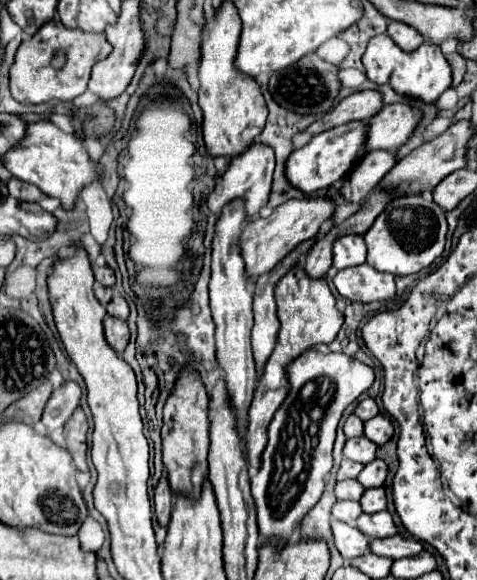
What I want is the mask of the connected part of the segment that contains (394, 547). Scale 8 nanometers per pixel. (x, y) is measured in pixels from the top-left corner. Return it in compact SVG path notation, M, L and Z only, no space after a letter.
M393 535L387 539L375 539L371 541L371 553L383 555L389 559L401 559L401 557L411 557L421 551L421 543L415 539L405 539L401 535Z

